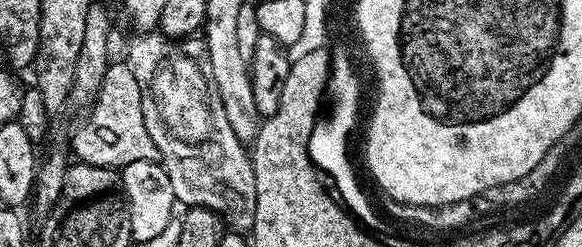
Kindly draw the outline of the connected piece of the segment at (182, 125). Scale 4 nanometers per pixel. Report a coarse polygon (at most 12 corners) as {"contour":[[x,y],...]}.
{"contour":[[128,45],[177,202],[251,230],[254,179],[205,62]]}

